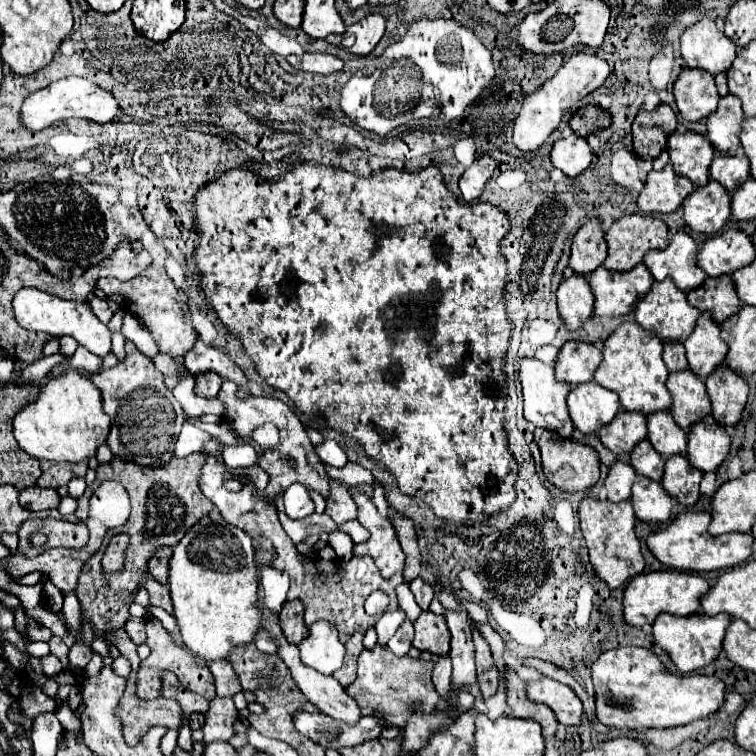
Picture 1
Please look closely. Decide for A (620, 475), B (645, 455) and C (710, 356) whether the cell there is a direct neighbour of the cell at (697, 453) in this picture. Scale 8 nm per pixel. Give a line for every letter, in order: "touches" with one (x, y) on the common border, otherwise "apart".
A: apart
B: apart
C: apart

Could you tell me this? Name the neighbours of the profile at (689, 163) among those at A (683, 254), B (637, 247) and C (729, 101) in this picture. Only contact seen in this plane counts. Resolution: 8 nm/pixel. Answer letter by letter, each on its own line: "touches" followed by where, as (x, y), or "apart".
A: apart
B: apart
C: touches (711, 143)

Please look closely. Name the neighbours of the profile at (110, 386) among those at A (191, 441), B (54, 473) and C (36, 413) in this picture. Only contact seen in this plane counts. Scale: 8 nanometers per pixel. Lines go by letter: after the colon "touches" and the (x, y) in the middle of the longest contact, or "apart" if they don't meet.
A: touches (177, 438)
B: apart
C: touches (102, 405)

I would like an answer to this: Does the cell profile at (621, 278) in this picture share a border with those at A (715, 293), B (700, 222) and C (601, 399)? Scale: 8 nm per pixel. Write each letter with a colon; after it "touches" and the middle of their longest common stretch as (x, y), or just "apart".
A: apart
B: apart
C: apart

